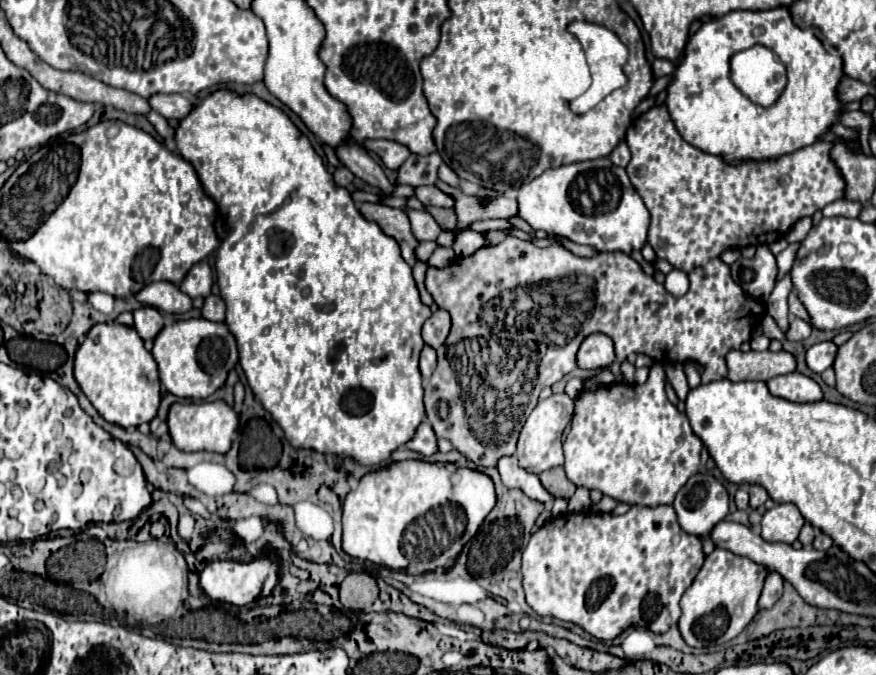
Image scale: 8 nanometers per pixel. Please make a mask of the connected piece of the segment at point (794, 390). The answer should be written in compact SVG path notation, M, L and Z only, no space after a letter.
M800 372L774 376L766 382L766 386L772 396L778 396L778 398L784 398L790 402L818 402L818 400L822 400L820 386L812 378L808 378Z

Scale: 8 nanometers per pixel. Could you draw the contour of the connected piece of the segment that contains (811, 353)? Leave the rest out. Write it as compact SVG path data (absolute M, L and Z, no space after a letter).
M820 342L820 344L814 344L812 348L808 348L806 352L806 364L812 372L818 372L822 374L826 368L830 368L834 364L834 358L836 358L836 352L838 352L838 346L834 342Z

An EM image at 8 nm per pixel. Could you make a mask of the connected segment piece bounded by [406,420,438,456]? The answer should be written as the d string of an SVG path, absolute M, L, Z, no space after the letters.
M424 420L420 424L420 428L416 430L416 436L406 444L408 450L420 452L422 456L432 456L438 452L438 444L436 444L436 436L432 432L432 426L428 420Z

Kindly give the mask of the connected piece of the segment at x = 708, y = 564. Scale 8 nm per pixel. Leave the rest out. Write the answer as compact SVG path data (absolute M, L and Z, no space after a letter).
M716 548L710 556L706 556L694 584L680 600L682 616L678 620L678 628L684 642L688 646L704 648L726 644L736 638L758 612L758 598L766 574L768 570L764 566L722 548Z

